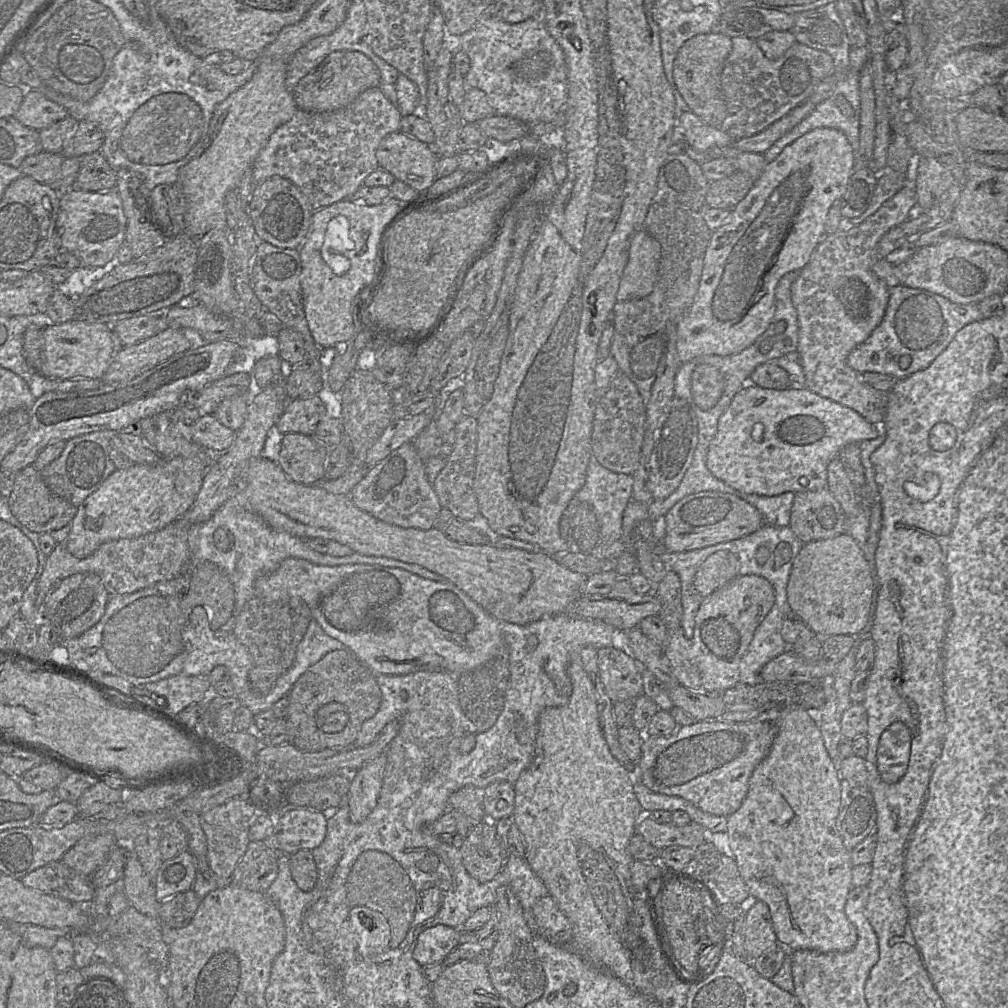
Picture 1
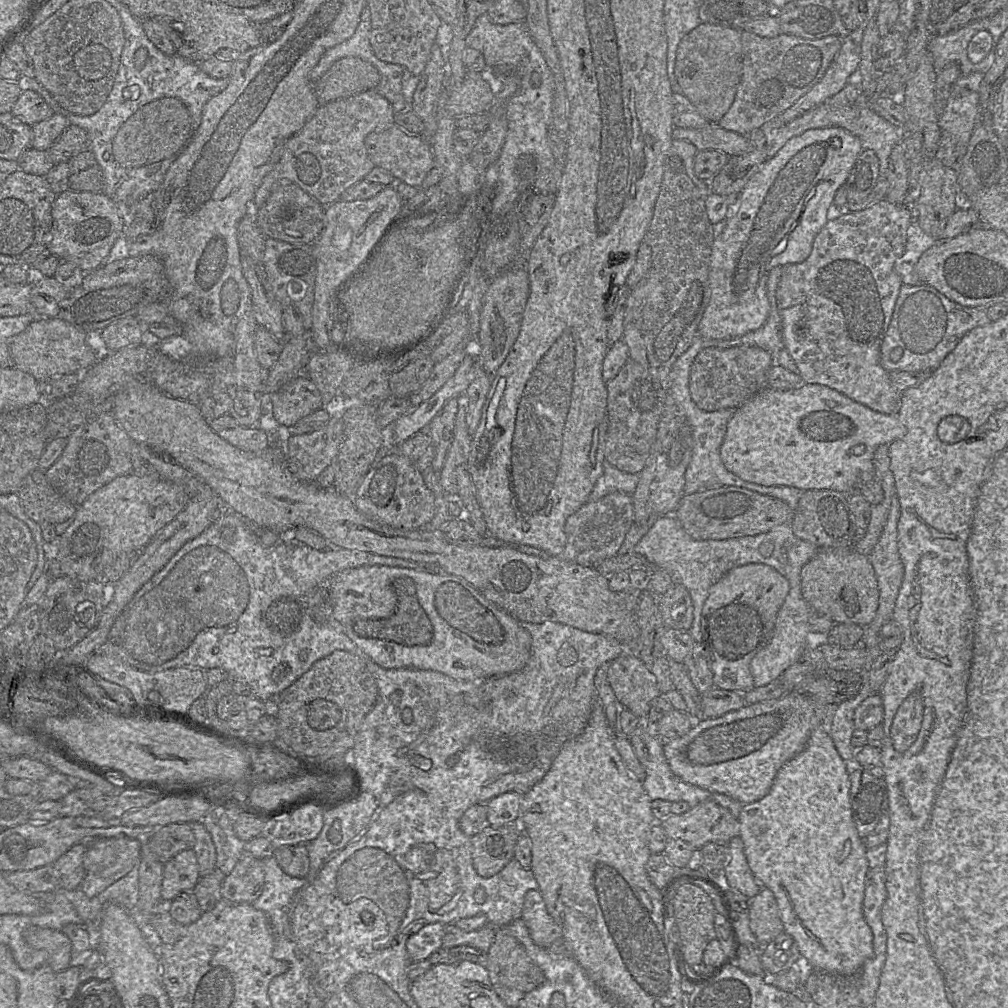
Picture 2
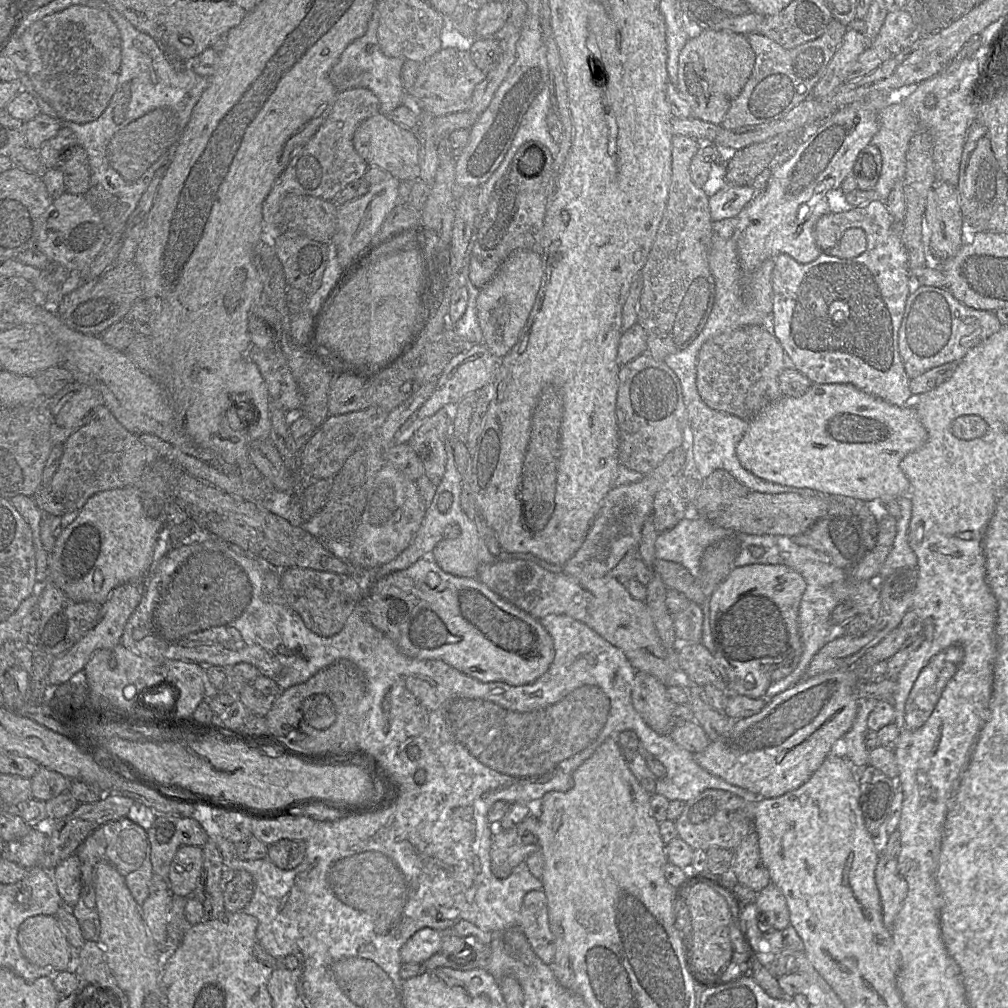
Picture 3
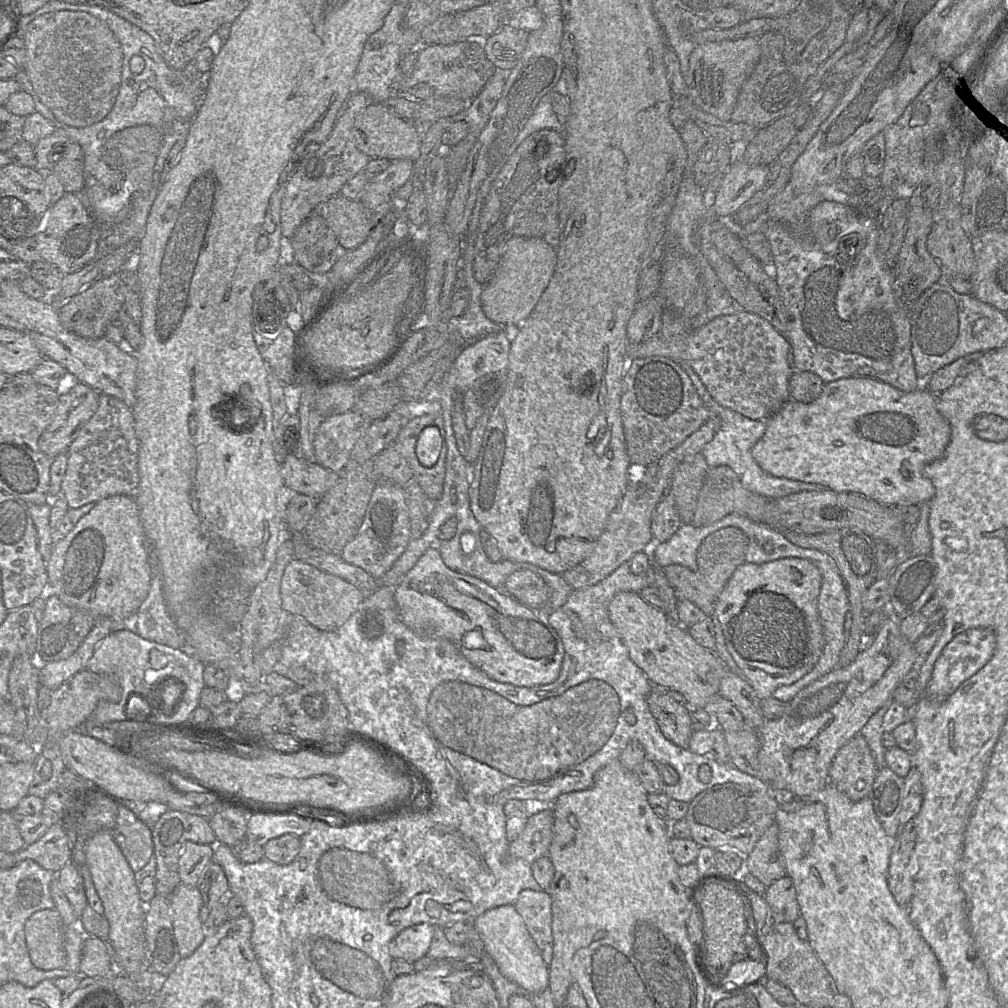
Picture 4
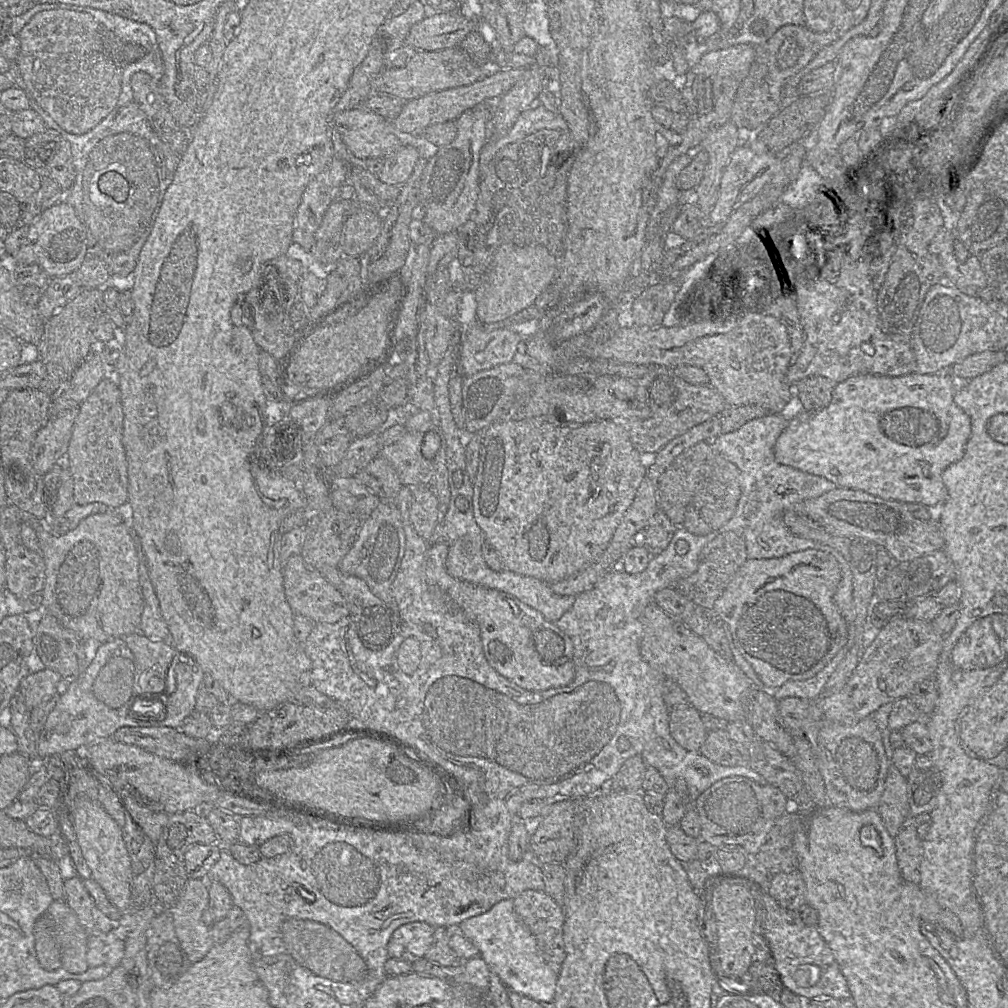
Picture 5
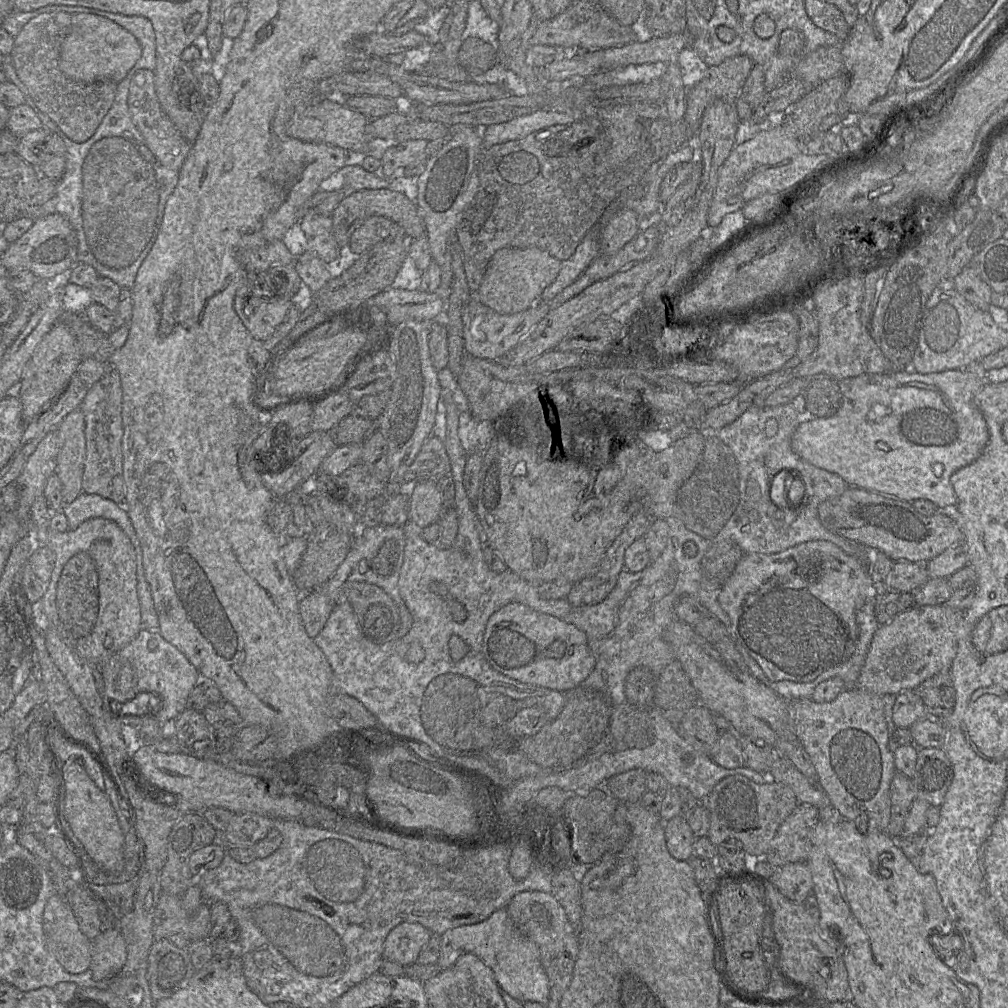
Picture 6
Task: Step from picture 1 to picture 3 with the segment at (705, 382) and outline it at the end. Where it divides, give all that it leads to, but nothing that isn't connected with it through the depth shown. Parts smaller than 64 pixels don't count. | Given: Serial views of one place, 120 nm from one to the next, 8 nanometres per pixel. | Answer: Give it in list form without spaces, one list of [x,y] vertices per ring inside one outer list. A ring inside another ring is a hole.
[[[762,325],[745,326],[706,341],[698,354],[696,385],[713,410],[751,420],[782,396],[778,377],[784,368],[784,349],[772,331]]]

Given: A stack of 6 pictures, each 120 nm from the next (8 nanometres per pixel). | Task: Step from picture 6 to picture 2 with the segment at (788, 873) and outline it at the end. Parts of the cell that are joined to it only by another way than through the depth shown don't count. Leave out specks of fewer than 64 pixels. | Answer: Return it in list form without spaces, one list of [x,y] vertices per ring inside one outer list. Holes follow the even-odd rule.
[[[762,887],[750,899],[748,914],[749,927],[759,943],[767,945],[783,932],[774,895],[768,888]]]

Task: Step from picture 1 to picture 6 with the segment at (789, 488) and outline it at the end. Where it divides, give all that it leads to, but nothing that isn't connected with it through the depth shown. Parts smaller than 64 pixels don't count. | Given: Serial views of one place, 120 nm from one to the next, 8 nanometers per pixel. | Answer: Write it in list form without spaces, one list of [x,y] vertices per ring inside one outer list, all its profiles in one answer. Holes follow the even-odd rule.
[[[980,362],[965,369],[946,370],[935,373],[921,374],[911,367],[891,373],[862,374],[849,379],[846,384],[840,385],[842,404],[839,410],[831,417],[805,417],[795,430],[792,440],[792,451],[810,464],[840,476],[849,486],[855,486],[867,491],[876,492],[885,497],[904,501],[927,499],[939,509],[953,508],[957,504],[957,496],[951,484],[951,475],[960,468],[974,462],[983,452],[989,440],[989,431],[980,409],[974,402],[974,396],[988,382],[986,370]]]

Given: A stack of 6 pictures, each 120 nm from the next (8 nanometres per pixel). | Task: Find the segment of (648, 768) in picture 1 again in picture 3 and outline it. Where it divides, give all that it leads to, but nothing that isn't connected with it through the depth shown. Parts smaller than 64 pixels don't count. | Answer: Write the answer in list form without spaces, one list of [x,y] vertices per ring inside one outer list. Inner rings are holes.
[[[856,661],[844,669],[803,678],[792,687],[767,700],[766,705],[757,714],[732,720],[729,731],[711,741],[702,752],[693,753],[695,761],[712,775],[765,799],[776,798],[799,788],[831,754],[834,744],[851,729],[861,701],[855,695],[855,685],[866,672],[880,672],[886,675],[886,663],[860,666],[860,661]]]

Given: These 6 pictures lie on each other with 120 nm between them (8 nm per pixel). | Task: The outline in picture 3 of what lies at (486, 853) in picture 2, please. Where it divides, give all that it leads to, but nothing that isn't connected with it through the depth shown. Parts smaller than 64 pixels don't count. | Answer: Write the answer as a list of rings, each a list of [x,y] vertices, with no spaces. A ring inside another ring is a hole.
[[[528,815],[510,829],[495,829],[491,839],[491,872],[496,878],[508,877],[512,870],[538,848],[539,820]]]

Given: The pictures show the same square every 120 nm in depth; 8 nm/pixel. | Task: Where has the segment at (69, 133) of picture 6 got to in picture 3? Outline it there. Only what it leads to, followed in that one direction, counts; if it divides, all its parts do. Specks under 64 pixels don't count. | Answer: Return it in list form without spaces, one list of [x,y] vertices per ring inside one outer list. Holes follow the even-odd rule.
[[[72,5],[35,21],[20,39],[28,58],[26,74],[62,118],[87,123],[101,116],[117,89],[121,66],[120,32],[106,11]]]

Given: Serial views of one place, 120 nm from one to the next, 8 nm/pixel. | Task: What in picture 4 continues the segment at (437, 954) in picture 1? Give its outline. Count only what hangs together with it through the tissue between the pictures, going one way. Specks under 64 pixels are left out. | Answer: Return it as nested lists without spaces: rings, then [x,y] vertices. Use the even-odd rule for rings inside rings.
[[[429,923],[412,925],[402,930],[390,942],[390,954],[393,959],[414,963],[427,954],[433,936],[433,925]]]

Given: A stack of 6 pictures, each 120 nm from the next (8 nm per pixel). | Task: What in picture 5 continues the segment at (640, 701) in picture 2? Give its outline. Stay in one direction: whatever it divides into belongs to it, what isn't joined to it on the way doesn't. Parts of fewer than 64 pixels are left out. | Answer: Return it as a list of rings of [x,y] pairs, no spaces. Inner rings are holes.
[[[693,706],[678,707],[669,711],[669,718],[672,737],[686,750],[699,752],[708,734],[701,713]]]

